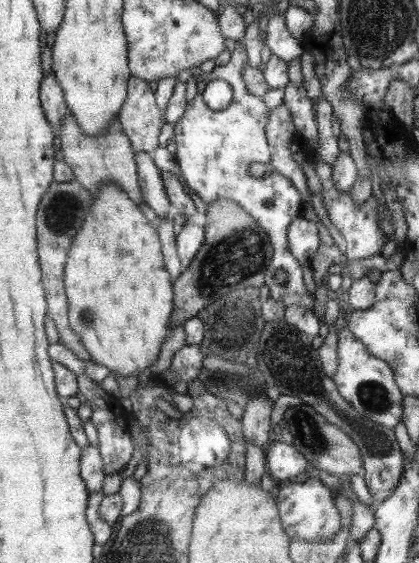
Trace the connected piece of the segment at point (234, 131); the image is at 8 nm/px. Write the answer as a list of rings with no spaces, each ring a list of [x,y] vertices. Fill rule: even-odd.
[[[236,44],[234,51],[231,53],[231,60],[225,66],[215,66],[211,71],[203,75],[197,81],[198,93],[192,101],[188,102],[188,106],[184,116],[174,126],[174,137],[178,152],[175,159],[180,167],[180,172],[186,180],[188,189],[193,190],[207,204],[214,203],[214,200],[228,198],[237,201],[238,204],[254,217],[255,221],[266,231],[270,242],[273,244],[273,259],[270,262],[268,274],[265,276],[265,285],[269,287],[270,297],[275,300],[282,300],[284,307],[292,304],[300,304],[304,308],[316,311],[321,314],[318,308],[318,302],[314,294],[310,293],[308,286],[303,278],[303,267],[289,245],[289,228],[290,225],[298,217],[300,209],[302,209],[302,198],[300,192],[294,187],[292,181],[288,177],[280,173],[266,173],[259,178],[253,177],[249,173],[252,163],[271,163],[272,155],[268,146],[266,136],[266,125],[271,115],[270,109],[266,107],[262,98],[254,95],[245,85],[245,69],[249,67],[248,56],[246,55],[246,46],[244,44]],[[223,79],[228,82],[233,90],[233,99],[230,106],[225,111],[213,111],[204,103],[202,93],[212,80]],[[276,271],[286,271],[286,285],[276,285],[276,281],[272,279]]]

